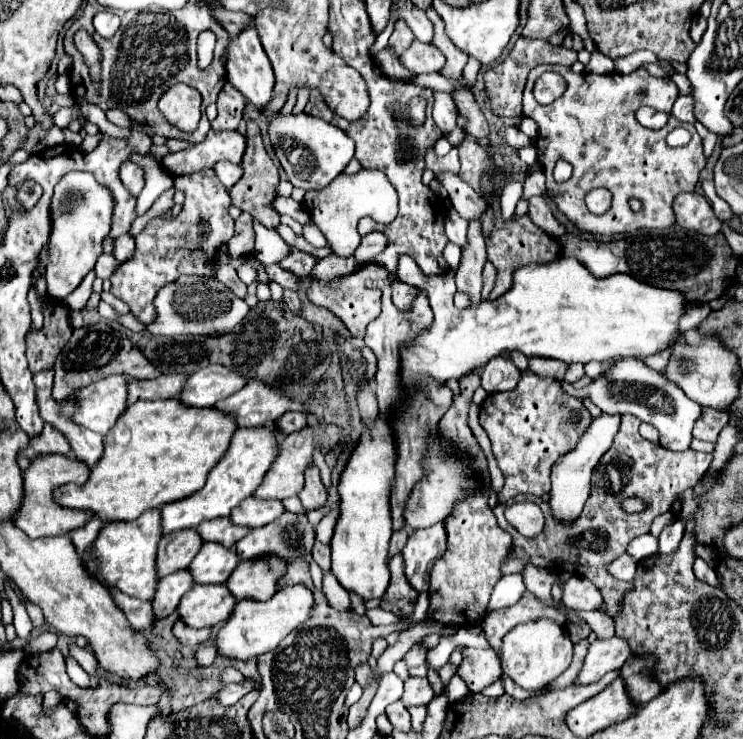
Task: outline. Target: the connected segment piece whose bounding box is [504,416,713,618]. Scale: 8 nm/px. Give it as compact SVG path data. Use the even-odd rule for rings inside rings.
M622 416L620 430L614 438L612 448L600 460L592 474L592 490L590 498L582 510L582 514L570 524L564 526L550 516L550 508L546 502L540 504L542 512L532 502L518 502L506 508L506 520L522 534L522 536L538 536L540 538L540 566L542 568L556 568L556 570L572 570L578 576L586 576L600 590L605 604L598 606L600 612L606 612L614 618L620 611L620 602L624 594L633 588L632 581L624 582L610 576L607 571L608 562L616 556L626 552L627 546L636 536L646 534L650 530L650 522L670 510L676 496L684 490L693 488L702 478L713 459L711 453L703 453L688 448L686 452L670 452L660 444L648 442L638 432L640 420L634 416ZM624 498L640 498L646 502L646 508L636 514L627 514L620 506ZM542 532L542 534L540 534ZM580 546L594 546L594 550L580 548ZM584 564L584 566L580 566Z

